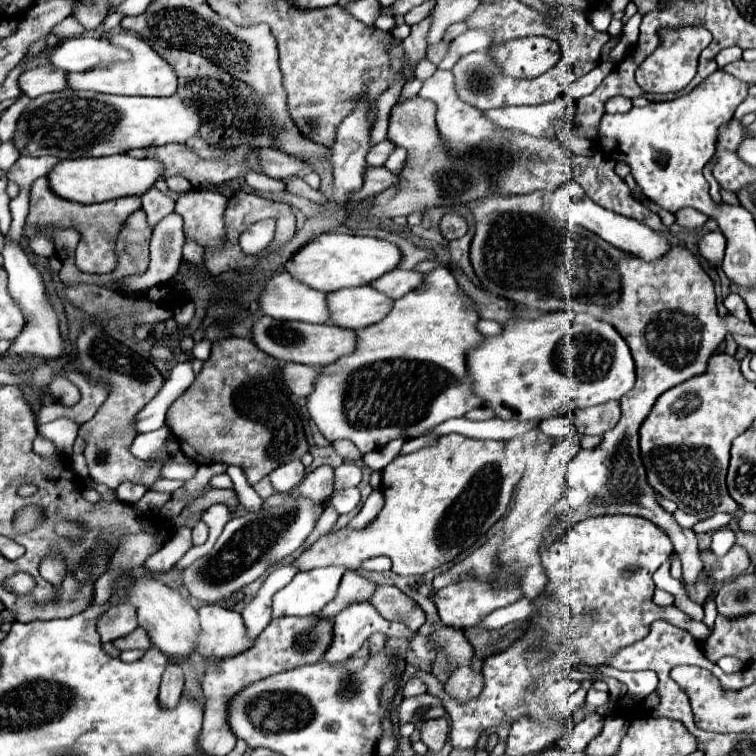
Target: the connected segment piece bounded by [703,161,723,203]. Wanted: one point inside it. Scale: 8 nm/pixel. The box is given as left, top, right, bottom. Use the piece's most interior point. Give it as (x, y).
(714, 186)

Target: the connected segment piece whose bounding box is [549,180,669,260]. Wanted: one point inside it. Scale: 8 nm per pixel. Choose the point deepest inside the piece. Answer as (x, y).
(568, 203)

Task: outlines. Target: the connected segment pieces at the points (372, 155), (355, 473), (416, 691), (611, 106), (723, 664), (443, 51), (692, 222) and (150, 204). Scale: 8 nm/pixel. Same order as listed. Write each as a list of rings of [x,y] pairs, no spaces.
[[[383,140],[377,146],[373,146],[367,154],[367,164],[369,166],[383,166],[387,156],[395,150],[395,144],[391,144],[391,140]]]
[[[355,462],[343,464],[335,468],[335,490],[347,488],[347,486],[357,486],[361,482],[361,466]]]
[[[413,678],[413,680],[405,682],[405,686],[403,686],[403,698],[419,696],[419,694],[425,694],[425,692],[427,692],[427,686],[419,678]]]
[[[615,96],[615,98],[607,100],[607,104],[605,104],[605,110],[609,114],[623,114],[623,112],[629,112],[631,108],[633,108],[631,100],[629,98],[623,98],[623,96]]]
[[[724,656],[717,664],[725,673],[737,672],[744,667],[744,664],[734,656]]]
[[[441,40],[441,42],[427,48],[427,60],[431,60],[433,64],[439,64],[447,56],[447,52],[449,52],[449,42]]]
[[[691,207],[683,208],[675,213],[676,223],[688,230],[694,230],[702,226],[708,217]]]
[[[151,188],[143,194],[143,210],[147,212],[147,220],[151,226],[155,226],[159,220],[163,220],[167,214],[171,214],[175,208],[175,200],[157,188]]]

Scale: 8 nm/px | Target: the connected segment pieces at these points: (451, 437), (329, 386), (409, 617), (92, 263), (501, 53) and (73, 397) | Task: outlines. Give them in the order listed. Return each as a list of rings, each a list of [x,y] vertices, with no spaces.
[[[447,434],[433,446],[425,446],[413,454],[399,454],[383,470],[383,494],[385,506],[379,516],[357,530],[341,530],[321,536],[309,550],[305,550],[295,566],[309,570],[317,566],[345,566],[357,570],[361,562],[375,556],[389,556],[393,560],[393,572],[401,576],[425,574],[437,566],[453,560],[457,554],[475,544],[505,512],[511,500],[511,492],[521,480],[525,470],[525,454],[519,438],[511,440],[475,440],[461,434]]]
[[[439,266],[423,274],[423,282],[403,298],[395,300],[393,310],[383,320],[355,332],[355,352],[341,356],[335,364],[321,366],[319,380],[315,380],[313,392],[307,396],[311,420],[329,442],[347,438],[361,454],[367,454],[395,438],[417,438],[449,418],[459,418],[465,412],[479,408],[481,400],[469,390],[463,360],[465,352],[483,340],[475,328],[477,320],[479,314],[473,302],[457,286],[449,268]]]
[[[377,586],[369,602],[375,606],[375,610],[381,612],[385,620],[401,620],[415,632],[425,622],[423,610],[395,586]]]
[[[39,178],[39,180],[35,180],[35,184],[31,188],[31,210],[29,210],[27,222],[35,224],[35,226],[45,226],[45,224],[75,226],[85,238],[85,240],[81,240],[81,246],[77,248],[77,268],[81,272],[105,274],[105,272],[111,272],[117,262],[115,254],[113,254],[113,244],[115,244],[117,232],[121,230],[127,216],[131,216],[139,208],[141,208],[141,196],[125,196],[119,200],[109,200],[109,202],[89,204],[89,206],[61,200],[59,196],[55,196],[49,190],[47,178]]]
[[[543,36],[515,38],[493,46],[491,58],[505,76],[537,78],[559,62],[561,48],[555,40]]]
[[[55,378],[49,386],[51,394],[61,402],[61,404],[67,404],[67,406],[73,406],[79,402],[79,390],[65,378]]]

